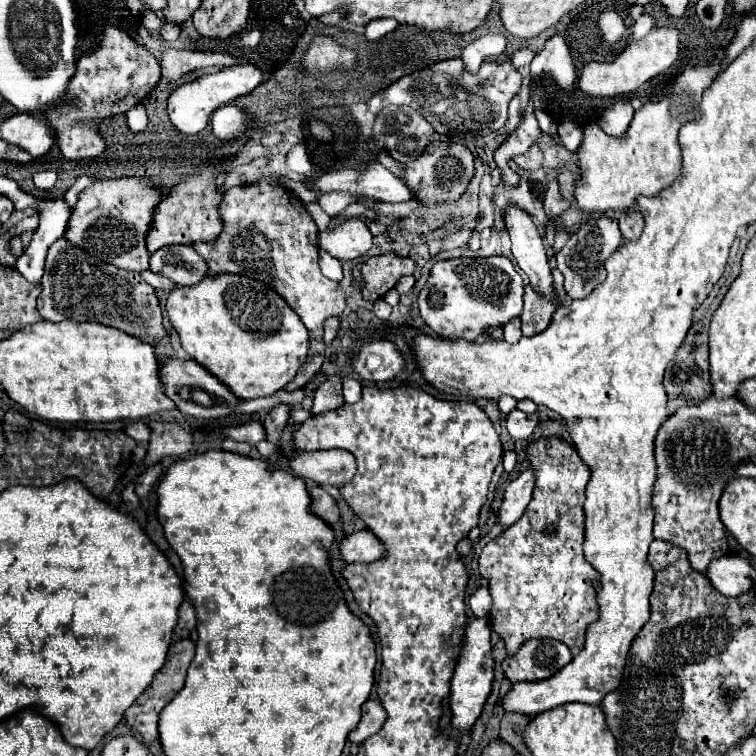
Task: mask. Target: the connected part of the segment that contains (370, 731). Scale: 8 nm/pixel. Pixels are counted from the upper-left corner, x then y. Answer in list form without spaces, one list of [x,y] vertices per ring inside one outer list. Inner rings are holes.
[[[368,699],[364,705],[362,705],[362,719],[358,723],[356,729],[352,729],[352,733],[348,735],[348,739],[356,745],[360,745],[364,739],[372,737],[374,733],[378,733],[382,729],[386,721],[386,711],[384,707],[380,705],[378,699]]]

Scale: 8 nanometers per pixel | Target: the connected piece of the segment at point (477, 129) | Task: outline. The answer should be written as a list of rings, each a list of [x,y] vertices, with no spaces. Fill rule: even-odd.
[[[448,59],[406,75],[386,89],[378,91],[368,101],[368,109],[372,113],[378,113],[388,103],[412,105],[414,109],[420,109],[420,113],[424,113],[424,119],[430,121],[438,135],[448,139],[472,139],[504,127],[508,119],[508,103],[518,93],[520,83],[522,77],[510,61],[484,61],[478,73],[468,73],[462,59]]]

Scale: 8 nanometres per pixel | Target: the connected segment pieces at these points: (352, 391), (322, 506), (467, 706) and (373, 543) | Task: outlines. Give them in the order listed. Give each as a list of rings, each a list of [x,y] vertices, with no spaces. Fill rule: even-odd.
[[[342,377],[344,385],[344,401],[346,403],[356,403],[362,397],[362,383],[356,377]]]
[[[312,487],[310,489],[310,499],[312,499],[310,511],[316,517],[324,519],[328,525],[334,525],[340,519],[340,511],[338,511],[334,499],[322,487]]]
[[[472,619],[466,625],[466,637],[460,661],[454,669],[452,677],[452,693],[450,693],[450,709],[452,709],[452,725],[456,729],[470,729],[474,721],[480,717],[482,707],[492,691],[494,681],[494,657],[490,643],[490,623],[486,619]]]
[[[356,531],[340,541],[340,559],[346,563],[372,563],[384,555],[384,545],[372,533]]]

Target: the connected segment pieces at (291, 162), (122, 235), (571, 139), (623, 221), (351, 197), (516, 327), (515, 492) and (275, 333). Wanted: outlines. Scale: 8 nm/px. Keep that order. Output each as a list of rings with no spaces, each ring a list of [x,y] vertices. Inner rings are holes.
[[[298,143],[290,149],[286,165],[288,165],[290,171],[296,171],[296,173],[312,173],[312,165],[308,161],[308,153],[306,153],[304,143]]]
[[[138,177],[94,181],[80,193],[78,203],[72,209],[66,239],[118,269],[146,271],[150,259],[146,249],[148,225],[152,225],[152,213],[162,197],[164,193],[158,185]]]
[[[562,120],[558,124],[558,135],[564,146],[575,153],[582,140],[582,127],[570,120]]]
[[[628,211],[626,215],[620,217],[620,229],[624,241],[636,241],[644,229],[644,219],[636,211]]]
[[[332,192],[322,195],[321,198],[318,199],[318,204],[320,204],[322,209],[332,217],[358,200],[360,200],[358,195],[344,192]]]
[[[514,318],[504,326],[504,340],[508,343],[517,343],[522,337],[521,320]]]
[[[528,467],[518,479],[514,479],[514,481],[506,487],[504,501],[502,501],[500,515],[498,515],[504,529],[508,529],[510,525],[514,525],[514,521],[522,517],[526,505],[530,503],[534,483],[536,483],[534,471],[532,471],[532,467]]]
[[[226,273],[220,277],[206,277],[192,287],[176,287],[168,297],[166,311],[172,327],[180,335],[180,345],[190,355],[190,359],[208,369],[238,399],[248,401],[274,395],[278,389],[284,389],[288,381],[294,379],[296,371],[306,361],[308,331],[300,317],[292,309],[288,309],[288,303],[268,285],[244,275]]]

